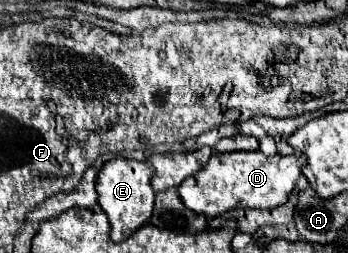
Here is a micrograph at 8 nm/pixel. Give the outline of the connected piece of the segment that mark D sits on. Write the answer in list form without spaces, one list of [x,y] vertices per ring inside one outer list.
[[[233,151],[233,153],[217,153],[209,159],[209,163],[199,171],[195,173],[193,177],[187,177],[177,193],[183,201],[183,205],[195,213],[203,213],[205,217],[213,219],[213,217],[219,217],[223,215],[225,211],[231,211],[235,207],[255,207],[255,209],[273,209],[273,207],[279,207],[283,205],[291,191],[295,189],[295,183],[297,179],[301,177],[301,169],[305,167],[305,155],[289,155],[289,157],[283,157],[283,155],[265,155],[263,151]]]

